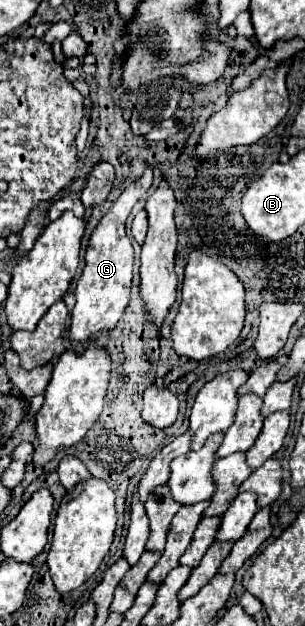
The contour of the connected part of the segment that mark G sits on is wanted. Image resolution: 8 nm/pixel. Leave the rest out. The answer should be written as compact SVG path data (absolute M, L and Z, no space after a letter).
M147 169L143 177L131 183L119 199L111 205L111 209L103 215L89 237L89 245L85 251L85 269L75 287L75 307L71 311L71 327L69 337L75 343L85 343L99 335L101 331L111 331L121 319L125 307L131 297L131 279L133 279L133 247L125 233L125 221L133 209L133 205L143 197L143 193L151 187L153 171Z

